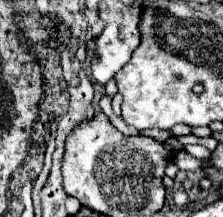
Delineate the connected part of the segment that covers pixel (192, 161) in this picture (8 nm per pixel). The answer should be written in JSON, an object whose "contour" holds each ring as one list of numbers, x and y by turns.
{"contour":[[178,153,174,157,174,163,178,165,180,171,198,171,198,169,204,169,204,163,196,157,190,157,188,153]]}

